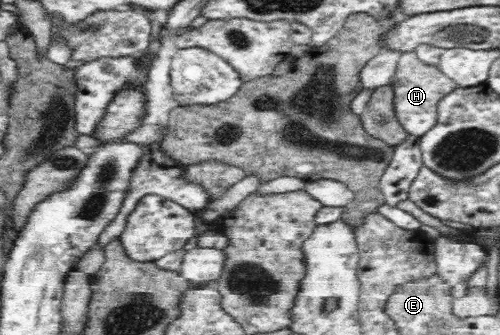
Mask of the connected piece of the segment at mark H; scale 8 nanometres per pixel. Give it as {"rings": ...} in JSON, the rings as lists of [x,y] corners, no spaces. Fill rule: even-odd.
{"rings":[[[416,51],[403,53],[398,60],[391,86],[395,93],[394,107],[397,121],[409,136],[425,135],[437,122],[437,105],[443,96],[459,85],[445,76],[436,65],[422,61]]]}

